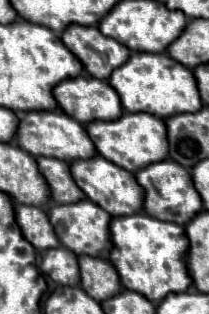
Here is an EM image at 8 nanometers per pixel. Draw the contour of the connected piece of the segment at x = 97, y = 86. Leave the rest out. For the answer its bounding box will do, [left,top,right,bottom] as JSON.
[54,75,124,125]

